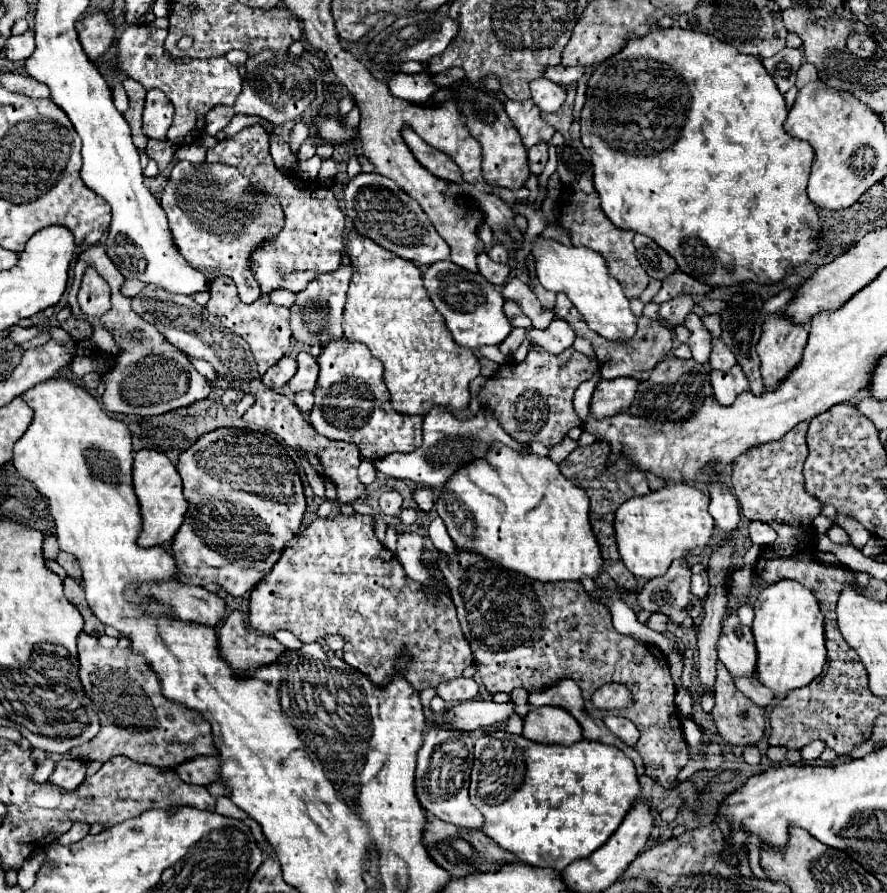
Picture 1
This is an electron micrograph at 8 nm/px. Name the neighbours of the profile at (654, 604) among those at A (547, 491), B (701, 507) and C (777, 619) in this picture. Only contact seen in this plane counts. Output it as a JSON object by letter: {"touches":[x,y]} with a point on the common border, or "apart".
{"A":"apart","B":{"touches":[667,570]},"C":"apart"}

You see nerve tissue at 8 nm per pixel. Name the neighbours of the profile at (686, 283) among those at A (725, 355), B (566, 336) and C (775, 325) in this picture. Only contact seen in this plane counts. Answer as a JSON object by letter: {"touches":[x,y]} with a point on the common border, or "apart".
{"A":"apart","B":"apart","C":"apart"}

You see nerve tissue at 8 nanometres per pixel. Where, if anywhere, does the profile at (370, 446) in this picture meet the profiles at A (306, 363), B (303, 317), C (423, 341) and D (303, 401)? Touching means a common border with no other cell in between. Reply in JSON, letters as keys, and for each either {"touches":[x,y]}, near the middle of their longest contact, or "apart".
{"A":{"touches":[318,373]},"B":{"touches":[331,340]},"C":{"touches":[382,377]},"D":{"touches":[314,400]}}

